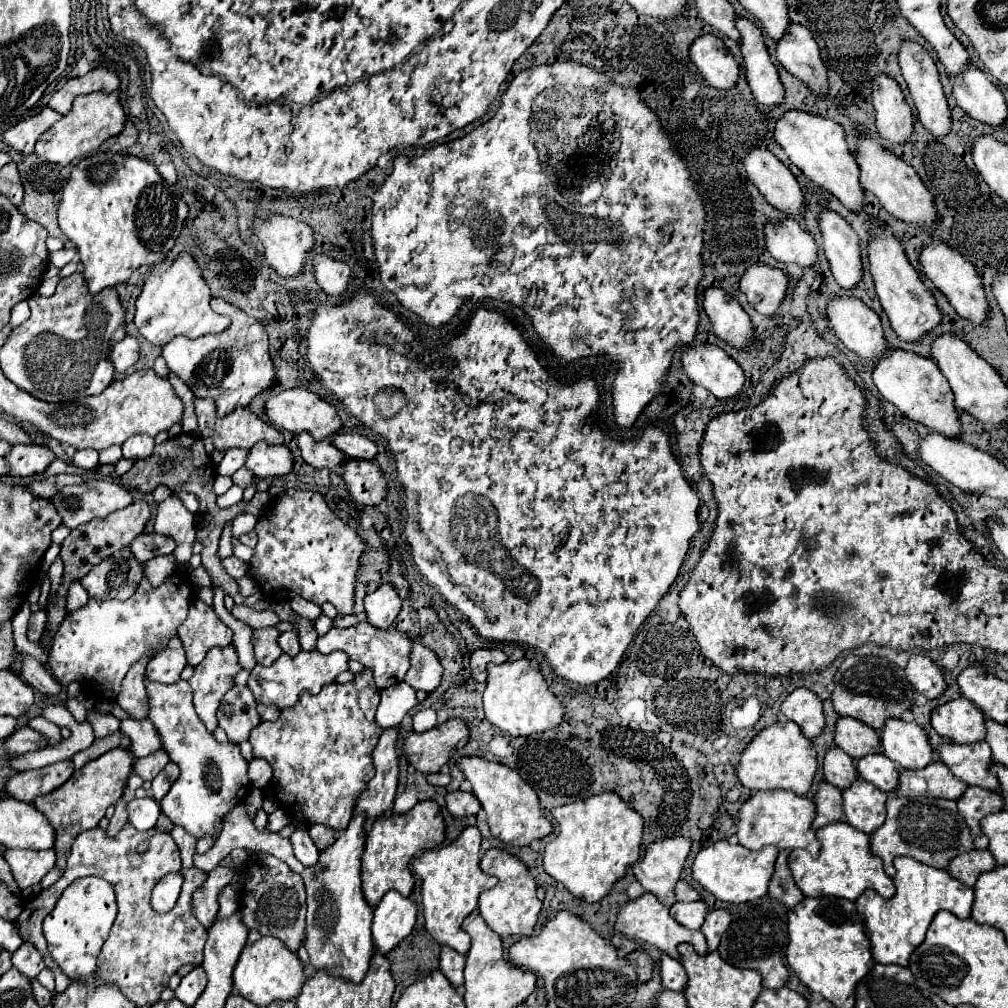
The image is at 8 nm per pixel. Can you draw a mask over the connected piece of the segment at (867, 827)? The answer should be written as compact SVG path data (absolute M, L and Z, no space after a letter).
M857 779L857 783L843 791L843 819L851 827L871 835L885 823L885 801L887 793L865 779Z

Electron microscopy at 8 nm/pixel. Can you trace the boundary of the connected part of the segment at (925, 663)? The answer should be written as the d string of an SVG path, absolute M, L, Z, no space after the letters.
M911 655L905 675L911 681L911 685L927 699L937 699L947 689L943 669L937 663L933 663L927 655Z

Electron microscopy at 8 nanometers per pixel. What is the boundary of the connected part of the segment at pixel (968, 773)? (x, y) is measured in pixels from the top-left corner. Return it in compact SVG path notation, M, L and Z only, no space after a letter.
M985 741L971 745L943 743L937 755L957 779L973 787L999 791L999 779L989 771L993 759L991 759L991 747Z

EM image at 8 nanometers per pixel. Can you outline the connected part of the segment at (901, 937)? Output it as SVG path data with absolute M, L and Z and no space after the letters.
M901 857L895 859L895 887L897 893L891 899L881 899L877 891L869 889L865 891L855 903L857 903L857 913L861 915L865 923L867 937L871 941L871 951L875 963L881 965L909 965L911 953L925 941L925 933L929 929L929 923L933 921L935 913L939 909L945 909L959 919L971 917L971 907L973 907L973 889L965 887L957 879L953 879L947 871L933 869L929 865L923 865L915 861L913 857Z

